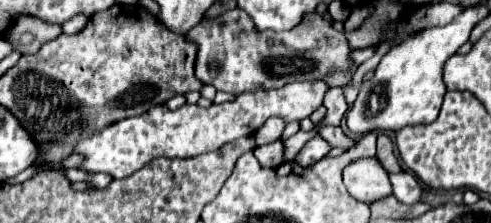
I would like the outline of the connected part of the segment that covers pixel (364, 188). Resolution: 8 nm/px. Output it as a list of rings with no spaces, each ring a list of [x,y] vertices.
[[[363,158],[343,170],[343,182],[349,194],[361,202],[375,202],[391,194],[389,174],[381,168],[377,158]]]

